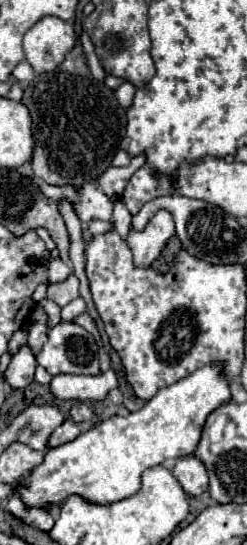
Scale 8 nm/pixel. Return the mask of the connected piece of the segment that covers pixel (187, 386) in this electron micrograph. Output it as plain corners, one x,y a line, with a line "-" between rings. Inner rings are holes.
209,362
179,382
161,388
141,410
127,416
111,416
79,434
73,442
49,450
43,464
21,480
25,490
19,496
27,506
35,508
59,506
69,494
81,494
97,504
129,498
141,488
141,474
147,468
193,454
207,416
229,400
231,388
225,378
225,362

